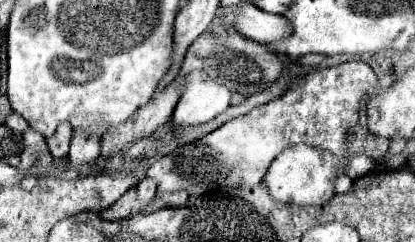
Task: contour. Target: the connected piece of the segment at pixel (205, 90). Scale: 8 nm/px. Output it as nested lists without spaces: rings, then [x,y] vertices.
[[[194,71],[186,77],[186,89],[172,113],[176,125],[200,125],[230,107],[230,91],[206,73]]]

